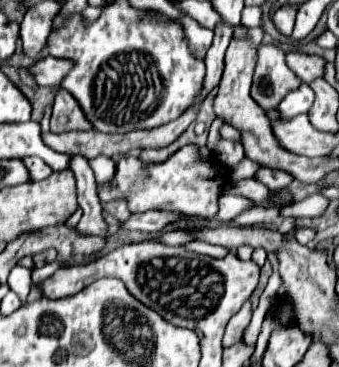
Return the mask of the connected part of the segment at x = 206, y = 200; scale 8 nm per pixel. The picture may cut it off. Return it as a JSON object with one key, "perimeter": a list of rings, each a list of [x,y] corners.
{"perimeter":[[[186,145],[176,151],[166,163],[150,165],[142,169],[142,163],[132,155],[124,155],[116,161],[116,175],[110,183],[98,185],[100,201],[112,199],[128,199],[130,213],[144,213],[150,209],[174,211],[190,217],[214,217],[218,213],[218,197],[222,187],[226,185],[226,177],[222,171],[210,163],[198,161],[198,149],[194,145]]]}

